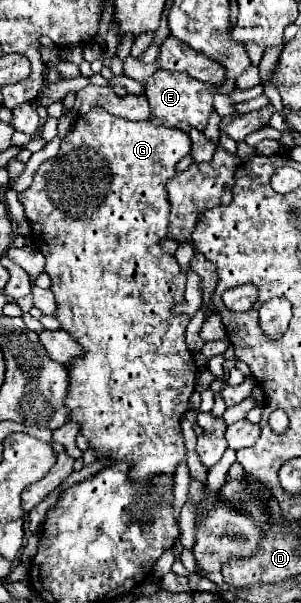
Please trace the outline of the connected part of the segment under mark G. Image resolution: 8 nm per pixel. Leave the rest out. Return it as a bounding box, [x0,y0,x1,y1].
[18,109,198,479]

